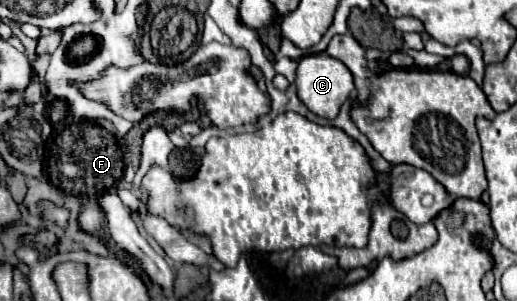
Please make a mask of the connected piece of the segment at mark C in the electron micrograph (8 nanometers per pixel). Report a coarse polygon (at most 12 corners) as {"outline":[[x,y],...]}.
{"outline":[[326,53],[300,59],[298,97],[334,119],[356,89],[350,69]]}

